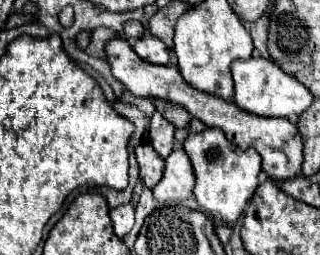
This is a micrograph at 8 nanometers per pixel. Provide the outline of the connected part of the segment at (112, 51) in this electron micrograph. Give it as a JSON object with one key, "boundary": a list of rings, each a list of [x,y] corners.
{"boundary":[[[114,36],[106,42],[106,60],[110,64],[112,76],[118,78],[134,96],[146,96],[146,98],[162,98],[168,102],[174,102],[178,106],[184,106],[194,118],[202,120],[208,128],[220,128],[224,130],[226,138],[236,144],[238,148],[256,148],[262,156],[262,170],[270,178],[286,180],[292,176],[302,174],[302,140],[298,138],[296,126],[288,118],[262,118],[256,114],[248,114],[240,110],[234,102],[226,102],[218,96],[200,92],[186,84],[178,68],[170,66],[150,66],[148,62],[142,62],[128,44],[126,38]]]}

